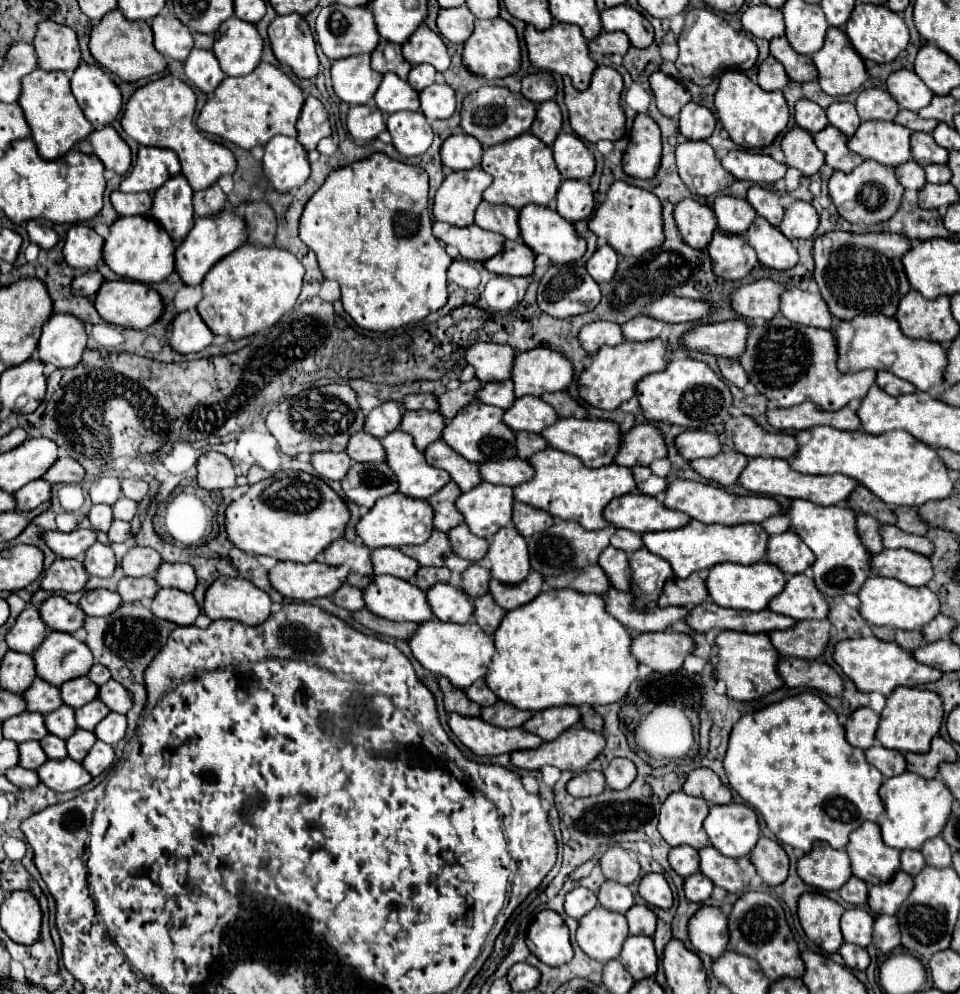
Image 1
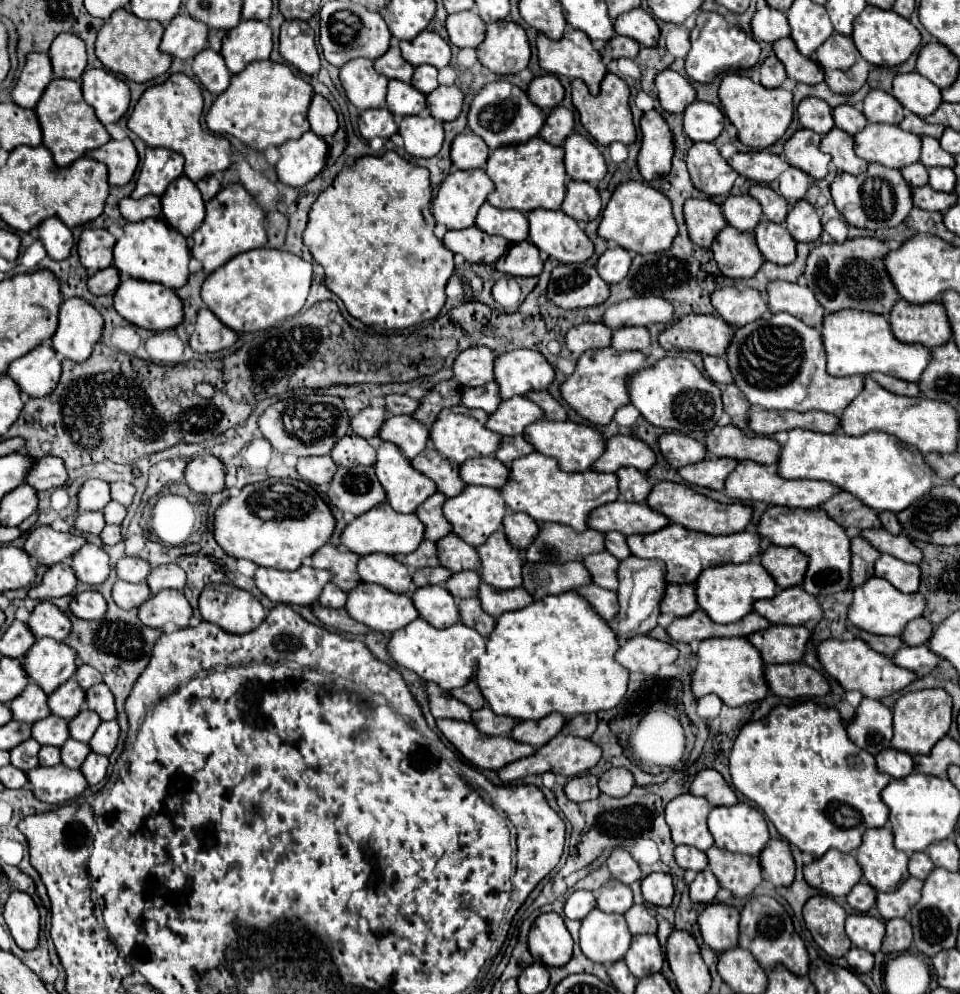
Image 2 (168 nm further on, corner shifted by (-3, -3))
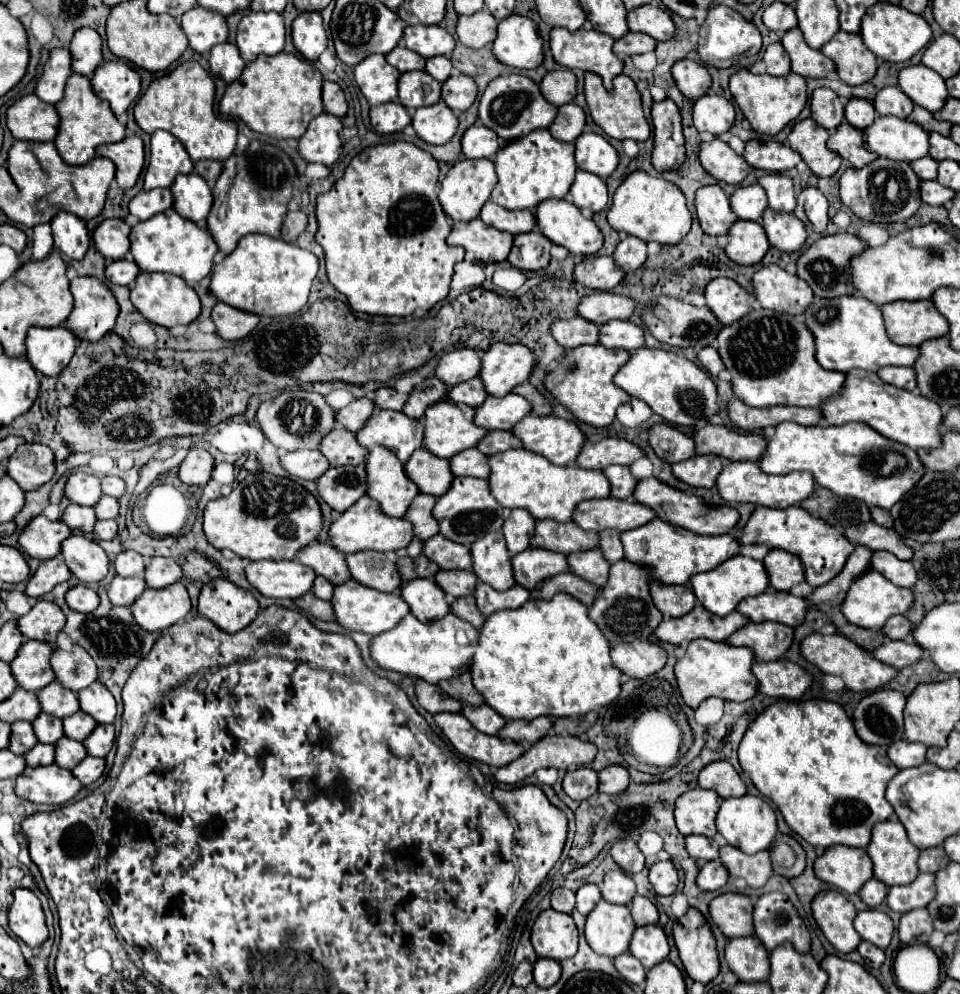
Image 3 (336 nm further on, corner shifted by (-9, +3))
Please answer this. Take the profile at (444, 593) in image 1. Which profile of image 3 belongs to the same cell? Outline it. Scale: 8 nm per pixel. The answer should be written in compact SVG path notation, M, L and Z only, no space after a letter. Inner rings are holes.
M412 579L400 587L402 599L408 603L410 613L420 621L442 619L450 613L450 605L442 589L430 579Z

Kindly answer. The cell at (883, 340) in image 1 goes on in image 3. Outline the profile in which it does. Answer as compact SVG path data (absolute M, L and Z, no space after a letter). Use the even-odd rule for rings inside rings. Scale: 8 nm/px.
M844 295L836 299L814 297L808 311L804 311L804 325L810 329L816 341L816 361L828 371L850 371L854 367L866 371L878 371L886 365L912 367L918 359L918 347L900 347L892 343L884 329L882 311L878 305L864 297Z

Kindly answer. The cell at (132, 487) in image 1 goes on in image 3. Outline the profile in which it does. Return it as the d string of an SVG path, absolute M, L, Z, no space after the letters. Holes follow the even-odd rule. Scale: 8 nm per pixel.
M102 477L102 493L110 497L122 497L124 481L120 477Z

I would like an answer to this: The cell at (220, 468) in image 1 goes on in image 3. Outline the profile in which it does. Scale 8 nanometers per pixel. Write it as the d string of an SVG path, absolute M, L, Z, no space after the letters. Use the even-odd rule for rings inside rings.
M190 449L186 459L180 465L178 477L186 485L206 485L210 481L210 473L214 467L214 459L206 449Z

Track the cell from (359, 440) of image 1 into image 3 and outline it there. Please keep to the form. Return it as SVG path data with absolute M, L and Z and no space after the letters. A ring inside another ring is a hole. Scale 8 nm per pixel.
M338 425L332 429L332 433L324 435L324 441L320 441L318 451L324 453L324 457L332 467L360 465L366 461L368 455L368 449L356 443L356 437Z

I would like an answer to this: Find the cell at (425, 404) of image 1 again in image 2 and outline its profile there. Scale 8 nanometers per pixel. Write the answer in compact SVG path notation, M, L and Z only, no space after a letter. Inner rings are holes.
M388 395L386 409L392 415L414 415L418 409L418 399L412 399L408 395Z

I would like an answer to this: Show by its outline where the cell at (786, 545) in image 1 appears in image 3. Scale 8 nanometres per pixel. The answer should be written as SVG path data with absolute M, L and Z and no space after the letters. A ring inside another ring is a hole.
M772 549L764 557L770 587L776 591L790 591L794 585L804 581L804 569L796 555L780 549Z

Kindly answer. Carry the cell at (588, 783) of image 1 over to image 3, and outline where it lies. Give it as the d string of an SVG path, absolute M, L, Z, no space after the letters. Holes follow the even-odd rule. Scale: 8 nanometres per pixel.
M588 767L570 769L564 775L562 789L564 789L564 793L568 797L572 797L576 801L588 799L590 795L594 795L598 791L598 773L592 771L592 769L588 769Z

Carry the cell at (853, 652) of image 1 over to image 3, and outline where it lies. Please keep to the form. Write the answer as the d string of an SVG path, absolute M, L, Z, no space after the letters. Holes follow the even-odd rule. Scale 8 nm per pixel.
M812 633L808 637L804 637L800 641L800 655L816 665L822 673L830 673L830 675L838 675L844 683L848 691L876 691L878 687L882 687L884 683L888 683L894 675L896 669L890 665L884 665L880 661L876 661L870 653L866 653L864 649L860 649L856 643L852 643L850 639L842 637L842 635L820 635L820 633Z

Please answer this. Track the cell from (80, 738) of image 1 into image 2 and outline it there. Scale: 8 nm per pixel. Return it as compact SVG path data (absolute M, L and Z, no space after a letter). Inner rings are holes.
M68 739L60 751L62 751L62 765L66 765L70 769L80 769L80 765L84 763L84 759L90 753L90 745L78 743L76 739Z

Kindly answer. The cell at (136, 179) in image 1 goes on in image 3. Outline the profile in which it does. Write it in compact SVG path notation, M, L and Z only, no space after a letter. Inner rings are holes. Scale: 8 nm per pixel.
M166 131L152 133L150 163L144 175L144 189L170 187L180 173L192 173L194 163L184 145Z

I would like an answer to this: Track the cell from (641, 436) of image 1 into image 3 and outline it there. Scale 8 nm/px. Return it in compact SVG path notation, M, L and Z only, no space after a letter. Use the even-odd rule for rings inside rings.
M606 437L600 441L586 441L576 459L578 467L584 469L606 469L608 465L632 465L636 459L644 457L644 451L626 439Z

